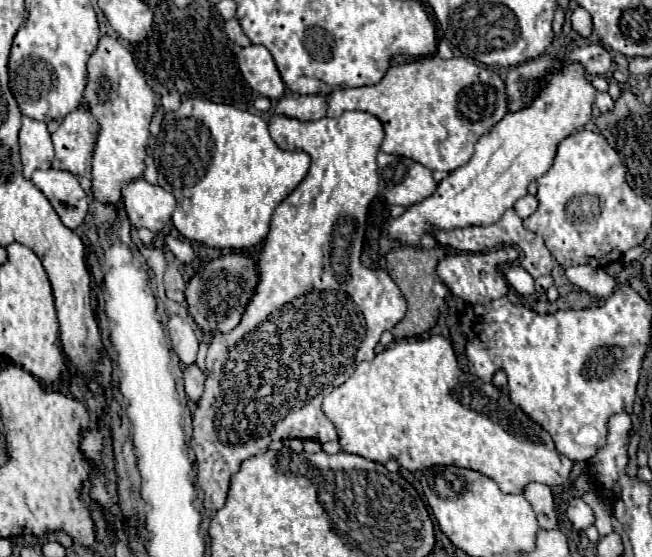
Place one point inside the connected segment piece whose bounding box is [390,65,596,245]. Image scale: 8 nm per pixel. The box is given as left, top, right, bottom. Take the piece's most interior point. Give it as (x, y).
(521, 147)

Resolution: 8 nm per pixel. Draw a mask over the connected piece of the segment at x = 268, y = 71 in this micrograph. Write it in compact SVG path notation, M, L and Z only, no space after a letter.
M262 45L244 47L238 55L238 67L246 79L246 83L268 99L280 99L286 91L284 81L274 65L270 51Z

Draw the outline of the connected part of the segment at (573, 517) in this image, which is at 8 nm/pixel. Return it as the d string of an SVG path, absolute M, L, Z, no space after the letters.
M570 499L566 515L576 531L586 531L590 525L594 525L594 511L582 499Z

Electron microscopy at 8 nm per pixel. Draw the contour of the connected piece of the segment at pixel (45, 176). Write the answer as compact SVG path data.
M34 171L32 183L46 195L58 217L68 229L76 229L88 211L88 197L78 179L68 171Z

